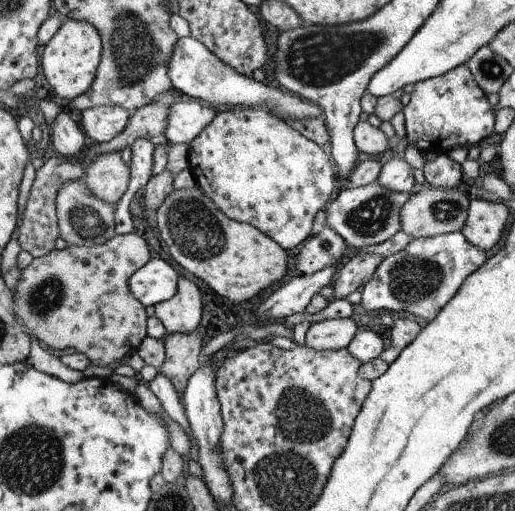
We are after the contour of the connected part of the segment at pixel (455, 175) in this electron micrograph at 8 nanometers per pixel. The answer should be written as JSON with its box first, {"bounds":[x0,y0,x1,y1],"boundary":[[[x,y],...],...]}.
{"bounds":[421,154,463,189],"boundary":[[[438,154],[435,160],[425,162],[421,172],[425,186],[452,189],[463,185],[460,164],[451,161],[445,154]]]}

